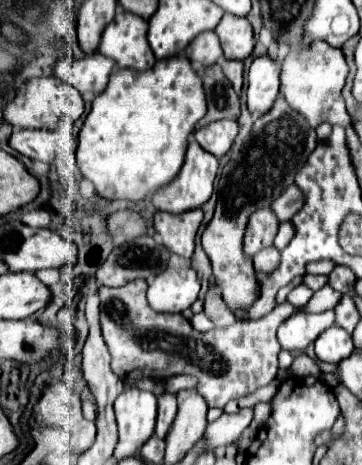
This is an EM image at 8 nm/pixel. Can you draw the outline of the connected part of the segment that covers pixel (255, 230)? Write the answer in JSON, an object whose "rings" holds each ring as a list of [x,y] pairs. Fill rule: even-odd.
{"rings":[[[260,208],[256,210],[248,224],[246,224],[246,234],[244,234],[244,254],[252,258],[256,252],[272,248],[274,236],[278,232],[278,220],[272,214],[270,208]]]}

